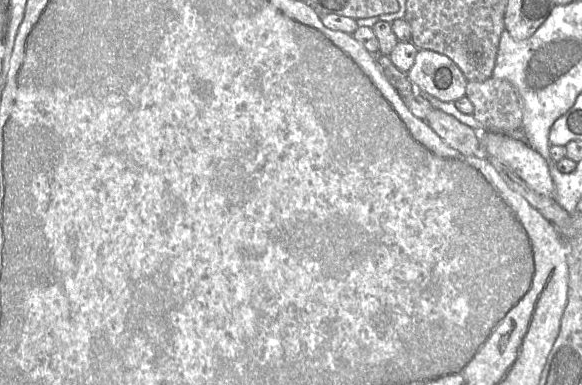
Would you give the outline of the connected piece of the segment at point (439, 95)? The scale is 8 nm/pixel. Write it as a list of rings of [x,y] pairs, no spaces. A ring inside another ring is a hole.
[[[418,50],[406,75],[423,93],[439,101],[454,103],[466,95],[467,79],[459,67],[443,54]]]

